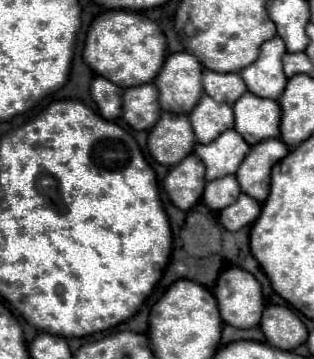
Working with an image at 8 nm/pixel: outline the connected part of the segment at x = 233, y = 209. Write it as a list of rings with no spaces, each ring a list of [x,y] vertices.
[[[239,194],[237,202],[233,202],[231,206],[227,206],[219,212],[219,220],[227,230],[235,232],[247,224],[253,224],[255,218],[259,216],[259,212],[261,212],[261,204],[255,198],[251,198],[247,194]]]

